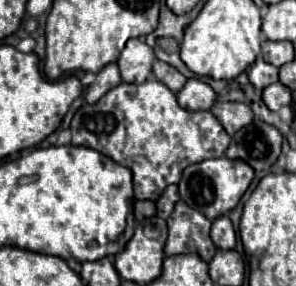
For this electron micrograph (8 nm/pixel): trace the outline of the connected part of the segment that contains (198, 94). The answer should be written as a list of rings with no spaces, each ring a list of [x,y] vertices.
[[[188,79],[182,91],[178,93],[178,103],[188,111],[200,111],[200,109],[208,111],[214,99],[216,99],[214,89],[200,79]]]

